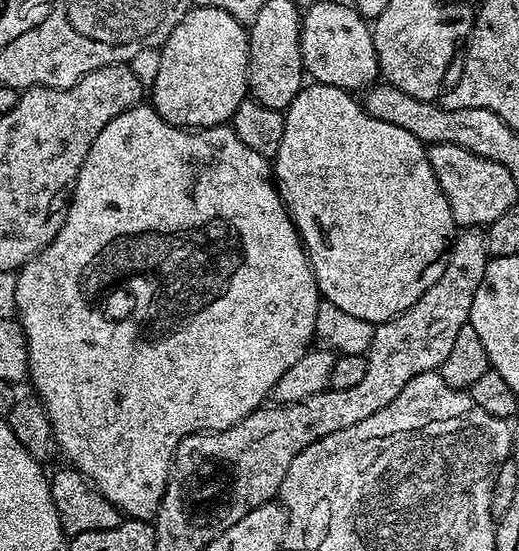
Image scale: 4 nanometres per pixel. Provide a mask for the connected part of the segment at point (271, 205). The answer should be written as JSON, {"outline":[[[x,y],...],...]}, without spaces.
{"outline":[[[146,102],[124,110],[124,114],[112,118],[112,122],[108,122],[108,126],[104,126],[104,130],[100,130],[100,134],[96,134],[96,142],[92,142],[92,150],[88,150],[88,158],[84,158],[84,166],[80,166],[80,174],[74,183],[74,193],[70,195],[70,208],[66,211],[64,226],[60,226],[56,238],[52,238],[49,246],[37,252],[27,264],[23,264],[21,268],[17,269],[16,275],[18,278],[16,282],[16,306],[18,307],[16,319],[22,325],[28,342],[28,366],[30,367],[28,380],[29,383],[34,383],[34,388],[38,391],[35,392],[37,399],[41,400],[44,410],[48,414],[48,422],[52,426],[57,451],[62,451],[70,459],[67,460],[69,467],[83,472],[97,486],[100,494],[104,494],[104,498],[108,498],[108,502],[112,502],[112,506],[116,506],[122,511],[123,517],[131,520],[153,521],[157,517],[158,507],[166,496],[172,475],[174,451],[181,440],[195,434],[228,430],[228,426],[236,426],[236,422],[240,422],[245,416],[255,412],[257,408],[263,407],[265,400],[262,399],[273,393],[280,378],[296,362],[299,362],[300,358],[304,358],[306,352],[310,351],[315,343],[314,327],[320,303],[318,283],[313,270],[310,269],[310,258],[306,255],[302,238],[298,235],[298,230],[295,228],[293,220],[290,219],[289,212],[286,211],[286,205],[283,204],[277,187],[272,183],[272,168],[267,157],[256,154],[256,150],[244,146],[244,142],[240,142],[240,138],[234,133],[233,127],[219,126],[197,130],[178,128],[175,124],[169,124],[164,118],[160,118],[158,111]]]}

